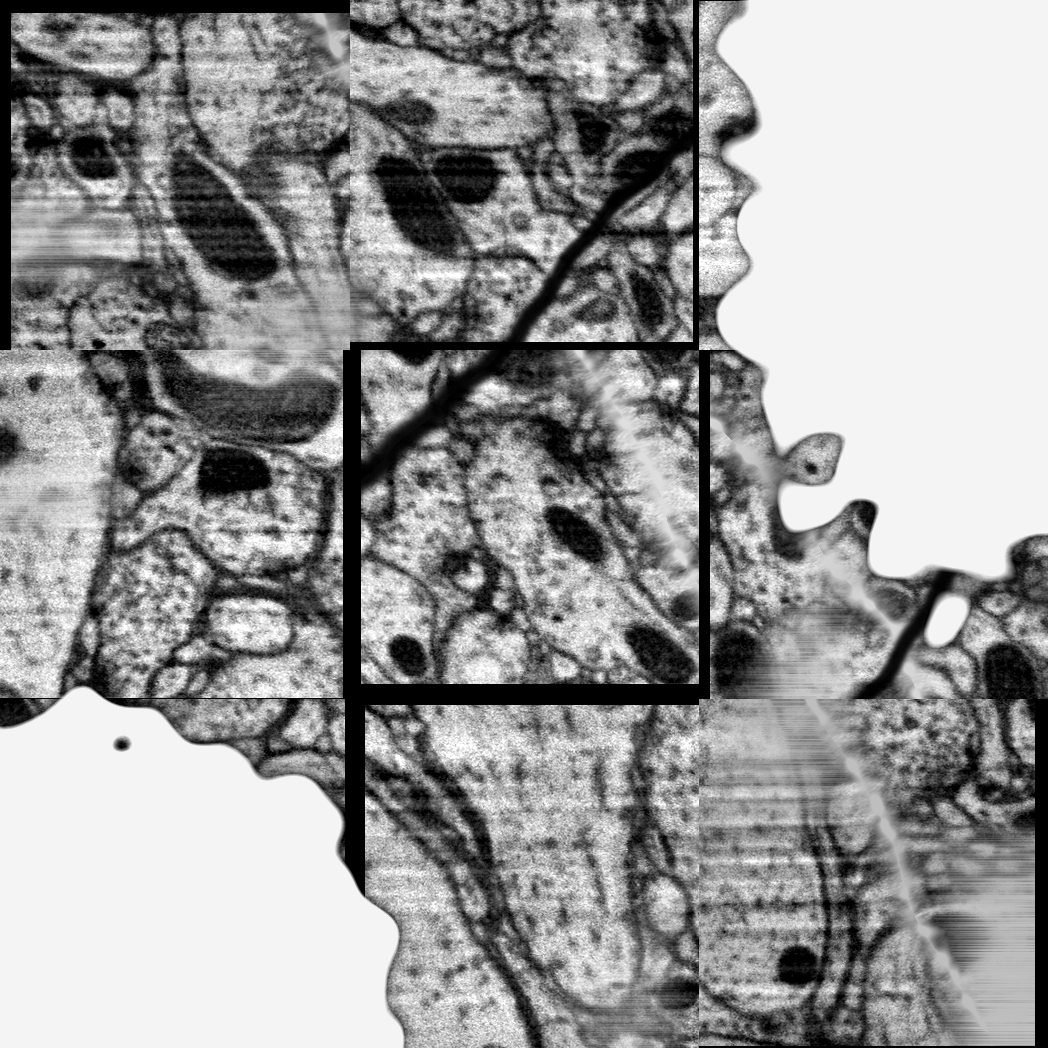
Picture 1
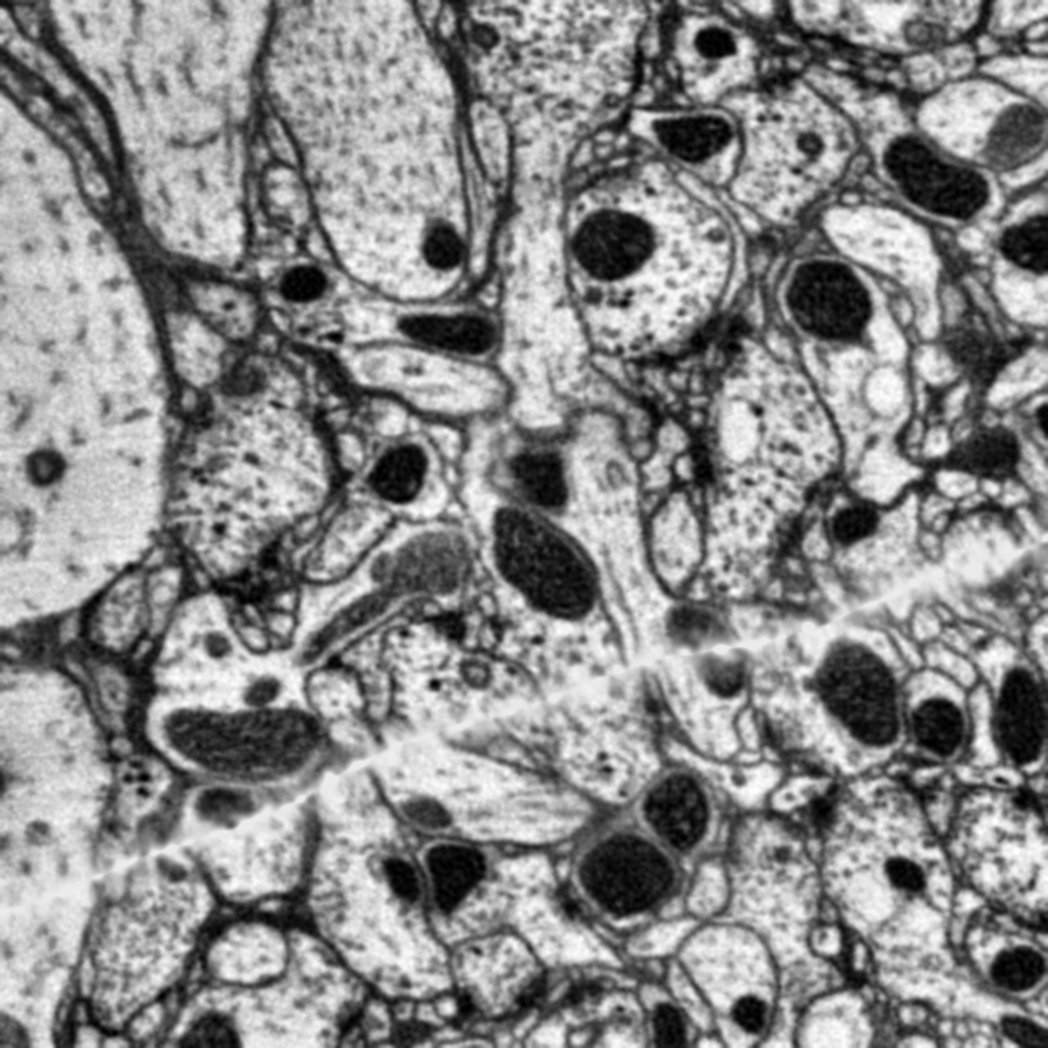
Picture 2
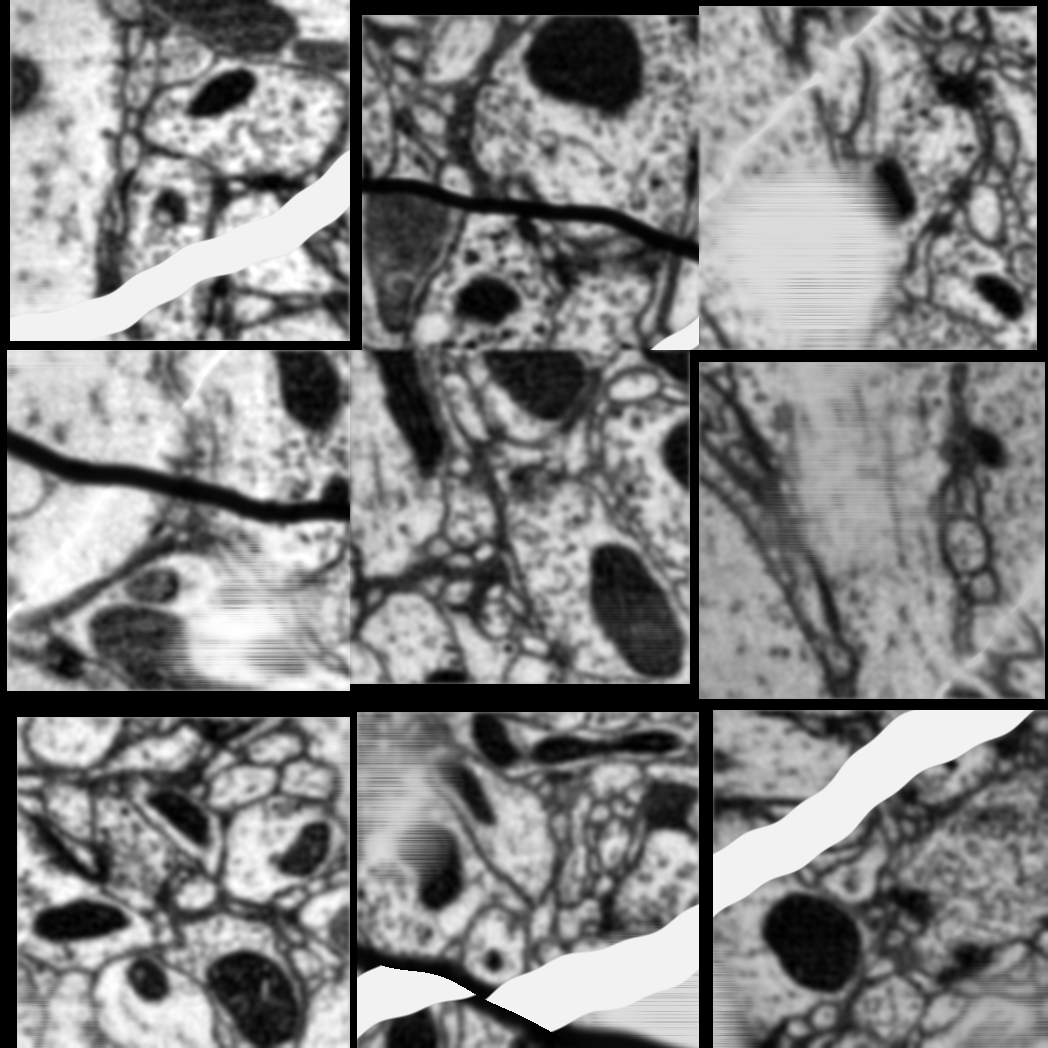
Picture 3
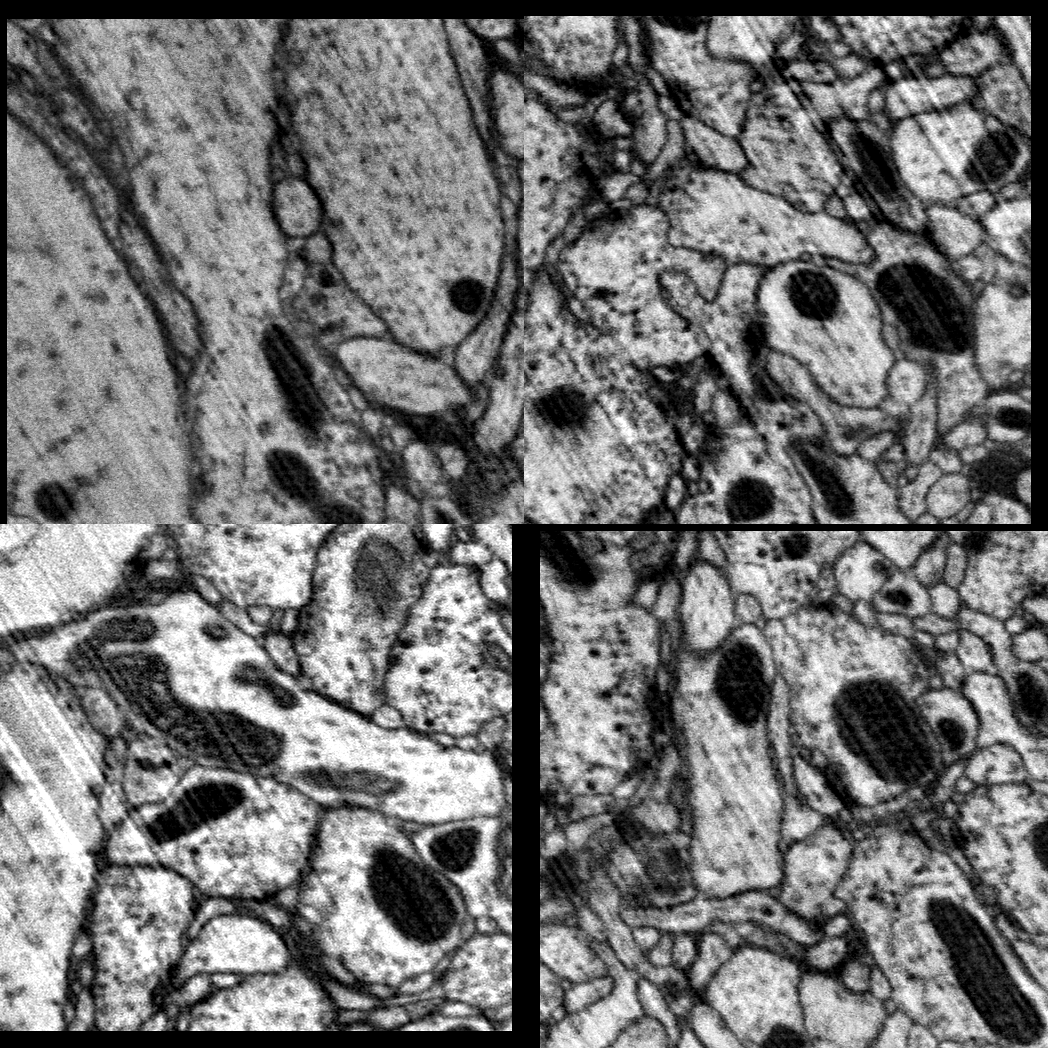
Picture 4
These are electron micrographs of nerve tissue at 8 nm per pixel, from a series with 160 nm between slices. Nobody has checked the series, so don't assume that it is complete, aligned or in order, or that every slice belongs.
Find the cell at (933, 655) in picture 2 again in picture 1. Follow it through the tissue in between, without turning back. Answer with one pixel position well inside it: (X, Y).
(960, 666)

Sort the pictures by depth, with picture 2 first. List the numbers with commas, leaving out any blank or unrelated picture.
2, 1, 4, 3

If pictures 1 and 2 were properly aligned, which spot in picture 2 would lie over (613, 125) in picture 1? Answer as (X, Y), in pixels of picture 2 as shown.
(610, 812)

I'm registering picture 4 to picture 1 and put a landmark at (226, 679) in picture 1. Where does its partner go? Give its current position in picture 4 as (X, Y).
(208, 999)

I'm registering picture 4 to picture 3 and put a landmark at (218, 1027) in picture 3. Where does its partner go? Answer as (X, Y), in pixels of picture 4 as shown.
(883, 329)

